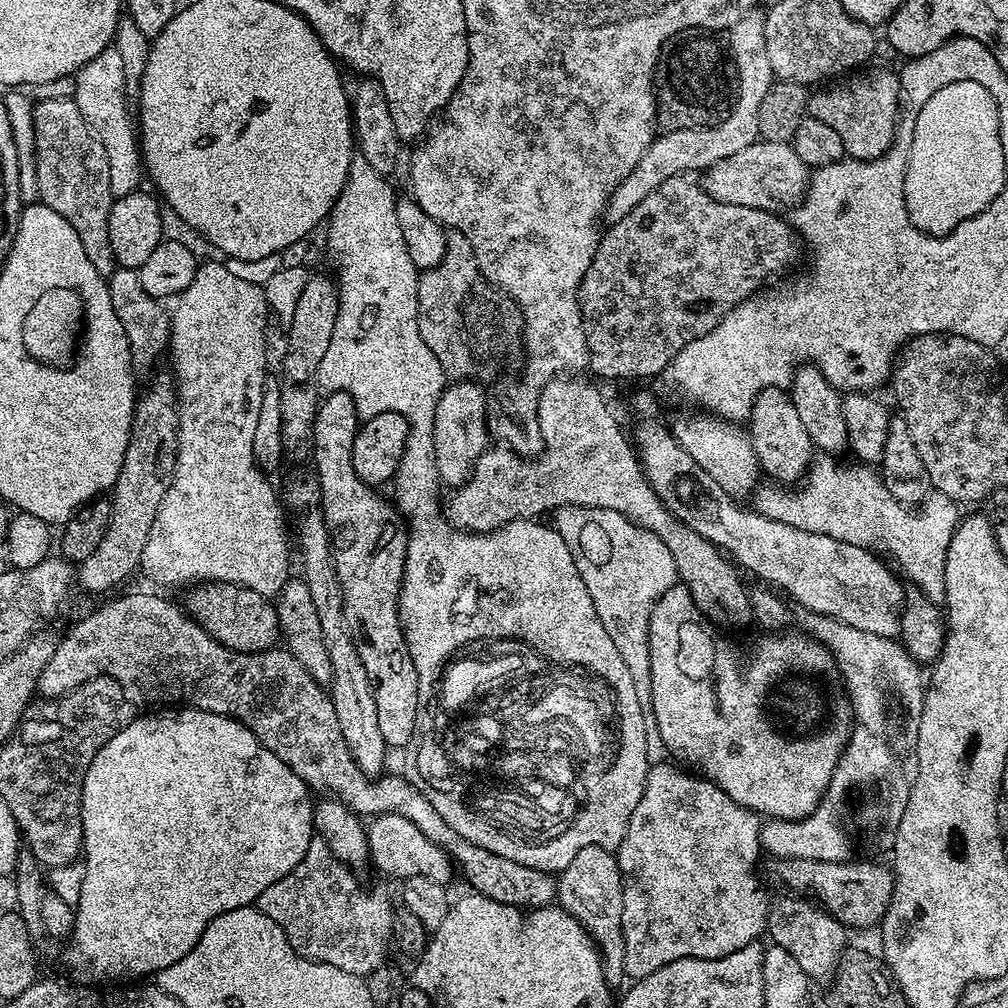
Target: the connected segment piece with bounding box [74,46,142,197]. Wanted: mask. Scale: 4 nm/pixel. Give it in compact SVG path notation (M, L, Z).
M114 46L102 50L98 58L90 58L76 77L74 97L82 118L92 127L96 137L106 150L106 162L110 162L110 190L113 197L125 196L141 187L142 157L138 143L138 132L134 127L134 116L128 113L130 99L124 92L121 55Z

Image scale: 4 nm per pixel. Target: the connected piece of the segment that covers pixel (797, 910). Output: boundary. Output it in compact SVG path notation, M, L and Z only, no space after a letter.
M784 894L781 900L773 899L768 910L767 935L771 943L782 946L802 966L809 981L831 981L836 974L836 966L849 947L849 933L819 903L800 894Z

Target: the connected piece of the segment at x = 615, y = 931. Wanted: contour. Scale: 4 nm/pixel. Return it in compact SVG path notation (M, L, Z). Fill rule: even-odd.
M595 844L585 846L578 850L578 854L574 854L570 866L566 866L566 870L559 873L556 886L559 907L565 908L592 935L592 941L600 950L600 960L604 963L604 979L612 986L625 983L626 980L626 942L622 934L624 878L620 863L616 861L616 852L612 848Z

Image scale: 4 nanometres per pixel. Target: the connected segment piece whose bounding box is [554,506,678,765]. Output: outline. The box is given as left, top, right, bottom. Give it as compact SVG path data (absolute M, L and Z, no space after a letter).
M566 506L565 508L556 509L554 519L556 519L554 521L556 532L562 534L562 542L566 542L566 546L570 546L570 554L574 554L574 562L578 566L578 574L582 574L582 582L586 586L586 590L590 590L590 598L594 598L594 610L598 610L598 618L602 618L602 626L606 626L606 634L610 634L618 654L622 654L622 662L626 662L626 667L630 669L630 675L634 677L634 690L638 694L638 702L642 706L642 719L646 725L646 754L648 755L649 765L663 764L666 760L666 749L662 742L662 734L658 734L658 718L654 718L654 710L652 709L654 698L652 697L652 687L650 686L650 642L648 641L648 635L650 634L650 614L654 610L658 598L662 598L662 594L666 594L666 590L675 588L678 584L676 567L674 566L674 554L670 554L670 550L666 550L666 542L662 542L662 538L658 538L650 530L640 528L631 518L618 514L614 510Z

